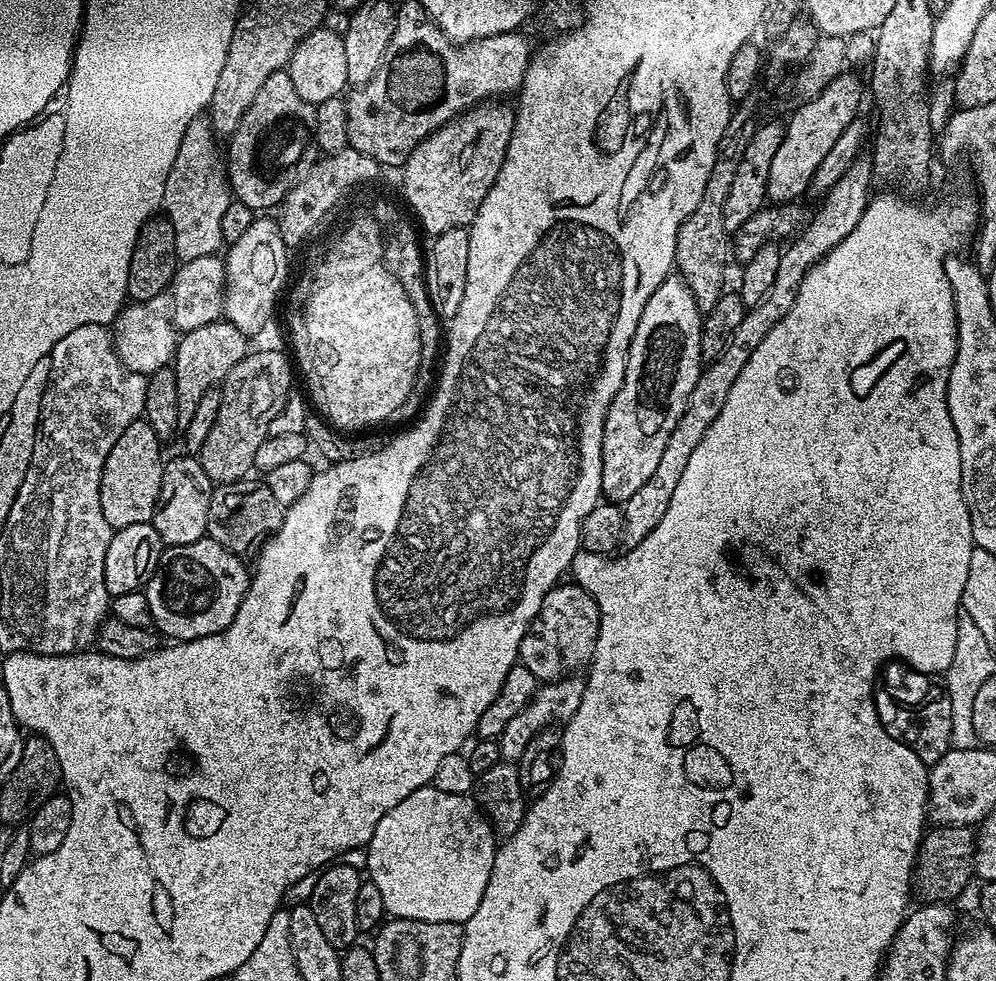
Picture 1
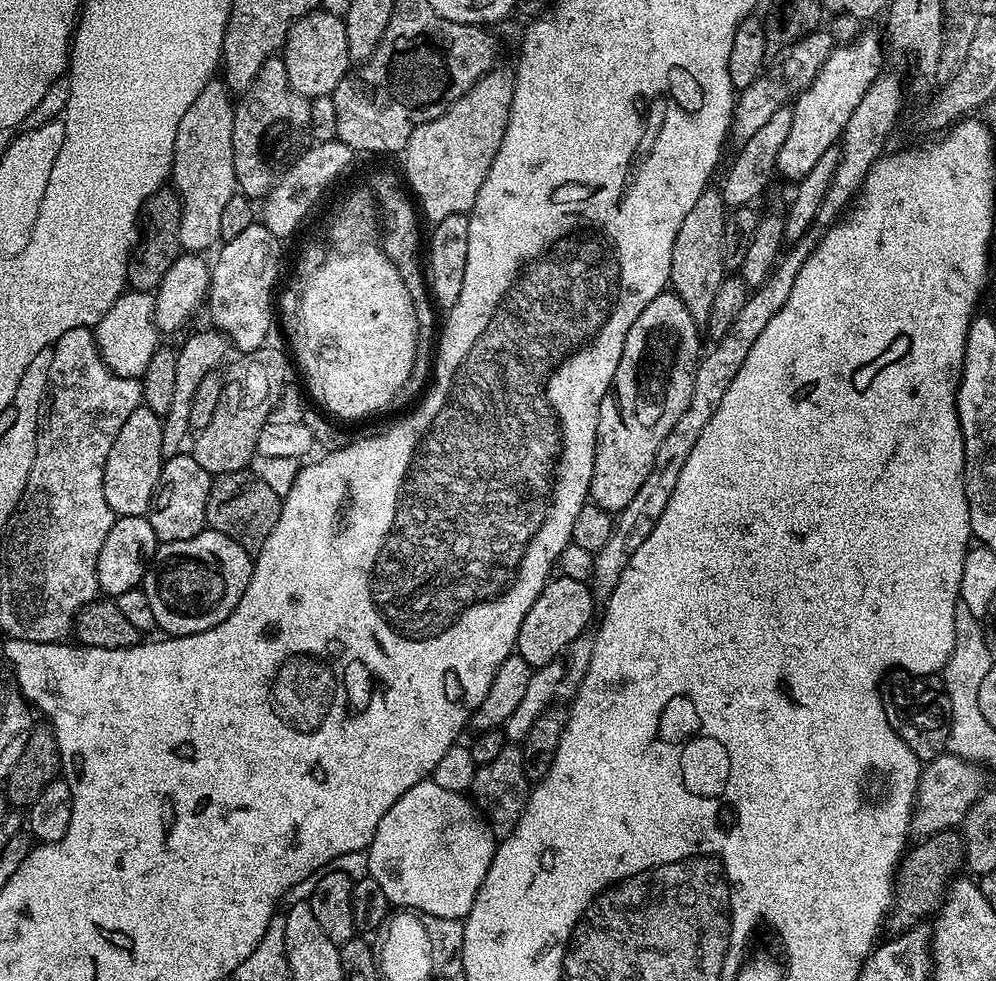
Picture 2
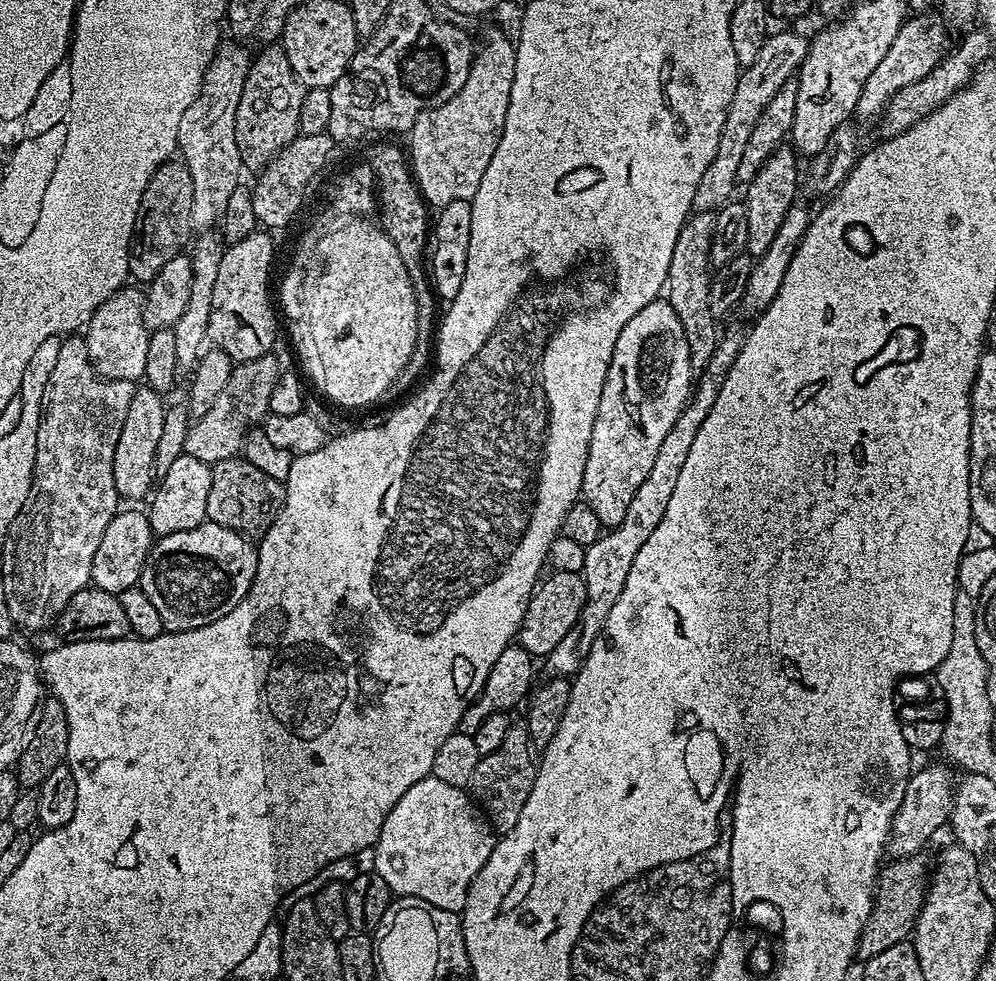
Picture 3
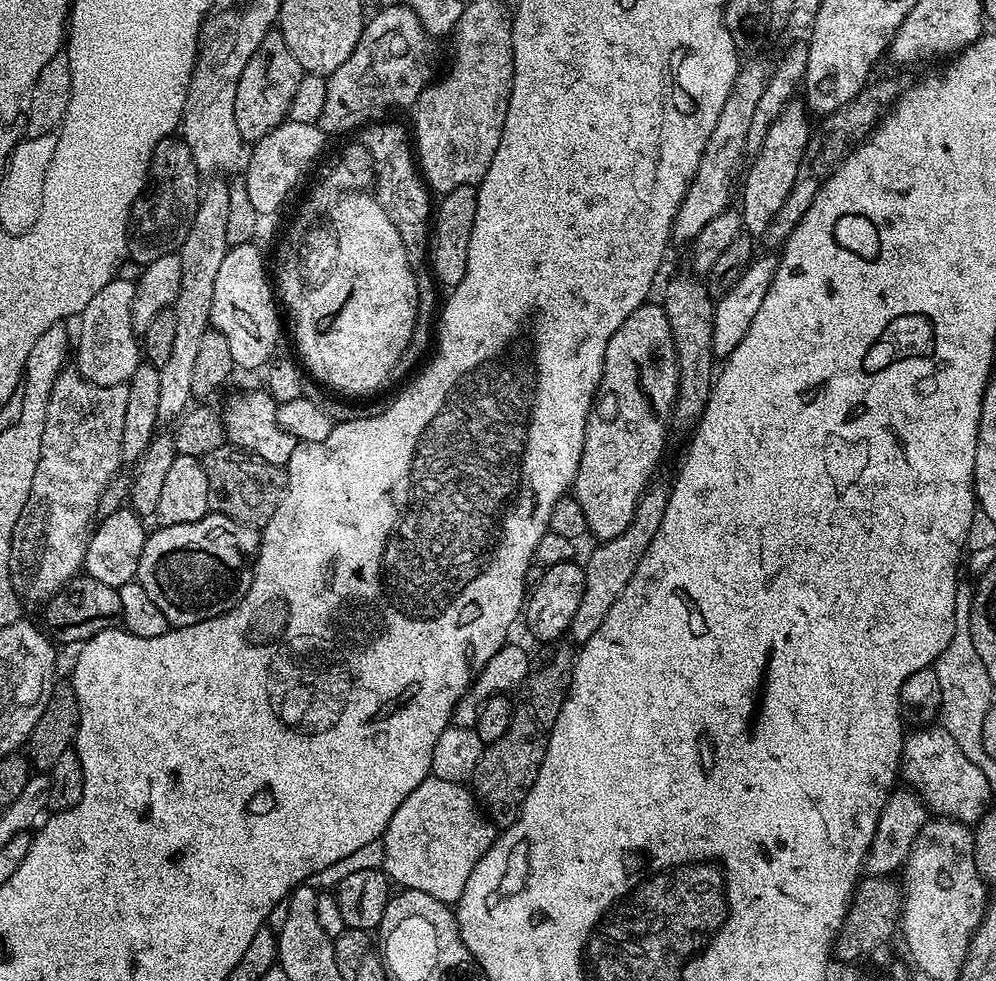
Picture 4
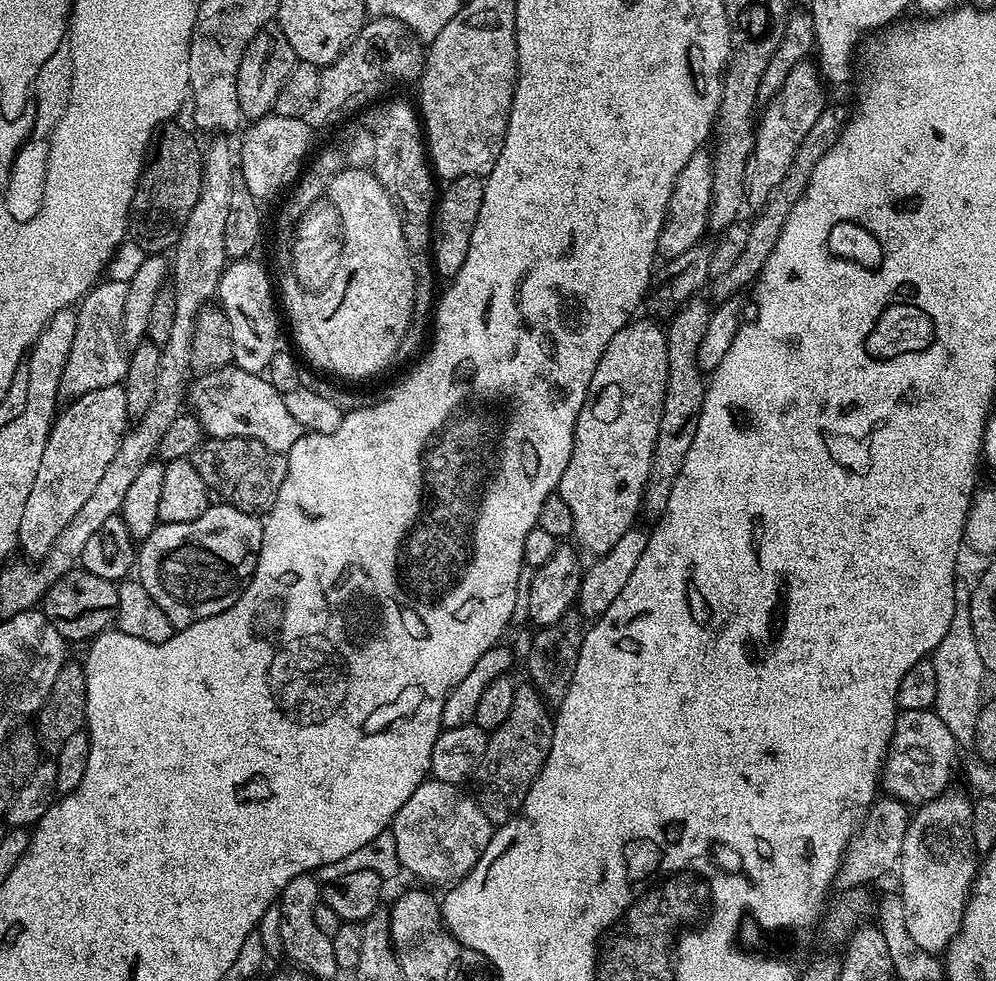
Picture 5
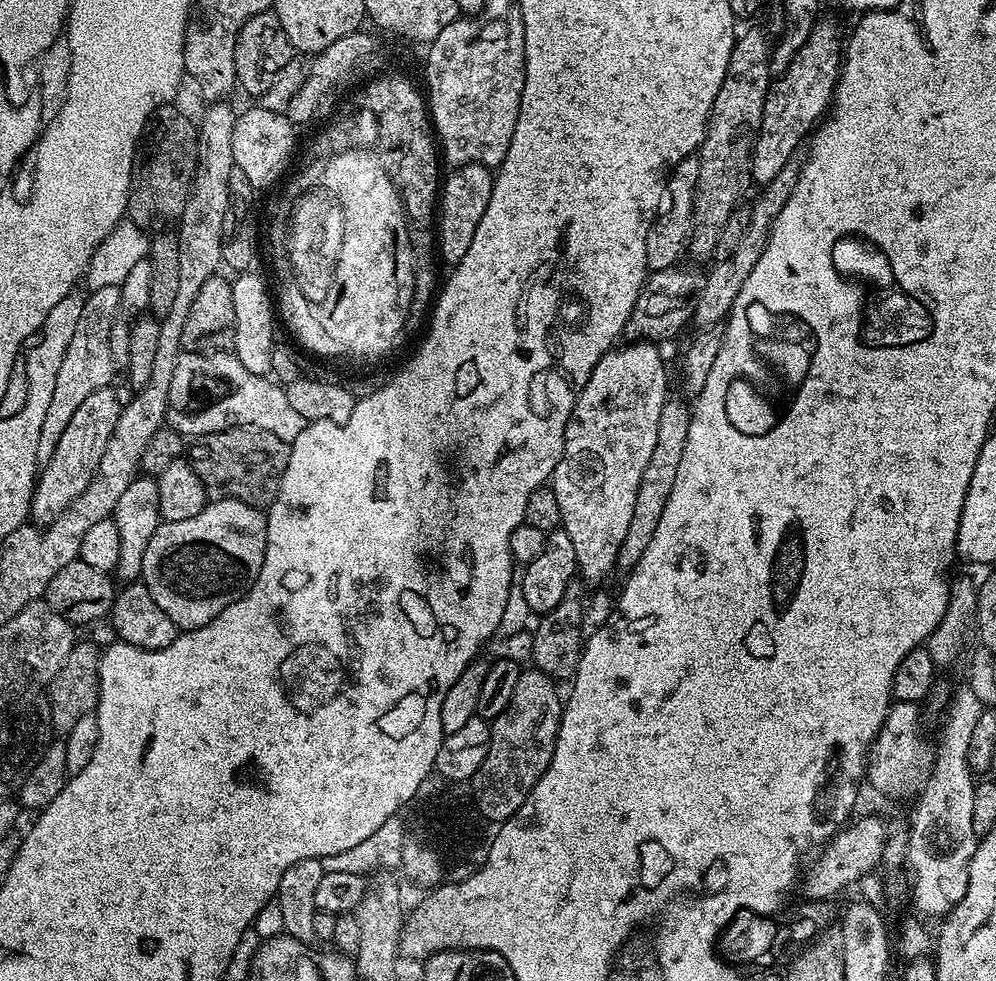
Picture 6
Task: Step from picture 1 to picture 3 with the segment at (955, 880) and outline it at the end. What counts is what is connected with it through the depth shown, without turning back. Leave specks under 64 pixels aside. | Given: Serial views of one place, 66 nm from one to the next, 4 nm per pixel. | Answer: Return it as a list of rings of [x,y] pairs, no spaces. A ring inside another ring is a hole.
[[[927,855],[892,858],[876,875],[876,890],[872,894],[872,909],[856,947],[856,960],[863,962],[882,954],[889,946],[905,943],[913,935],[916,919],[928,894],[930,860]]]

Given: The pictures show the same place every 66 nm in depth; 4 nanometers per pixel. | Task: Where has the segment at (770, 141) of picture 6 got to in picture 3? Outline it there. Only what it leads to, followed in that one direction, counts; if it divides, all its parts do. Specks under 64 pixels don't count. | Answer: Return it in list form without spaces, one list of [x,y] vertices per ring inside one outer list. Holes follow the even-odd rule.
[[[791,147],[777,148],[774,154],[770,154],[770,158],[766,158],[762,170],[758,170],[758,174],[746,186],[745,192],[748,193],[742,197],[748,231],[746,252],[753,258],[766,254],[770,242],[774,242],[779,228],[782,227],[782,218],[786,218],[790,206],[797,203],[796,183],[801,183],[802,172],[801,169],[800,172],[796,169],[796,160],[798,161],[797,153]]]

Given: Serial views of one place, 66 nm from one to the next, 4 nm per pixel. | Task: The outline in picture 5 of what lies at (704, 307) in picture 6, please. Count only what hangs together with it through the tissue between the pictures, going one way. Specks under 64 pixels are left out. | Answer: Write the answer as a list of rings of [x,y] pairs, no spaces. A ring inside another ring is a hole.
[[[832,104],[825,105],[822,114],[818,116],[814,122],[813,128],[806,134],[802,140],[802,145],[798,148],[798,152],[794,156],[794,160],[790,164],[789,170],[786,172],[785,178],[775,188],[773,194],[764,204],[764,207],[759,209],[757,216],[748,227],[748,236],[746,240],[746,249],[742,250],[741,257],[729,272],[715,277],[710,284],[710,292],[712,288],[713,303],[720,303],[722,301],[733,299],[737,297],[738,293],[744,286],[748,287],[760,275],[761,270],[765,266],[766,259],[770,256],[770,251],[774,250],[774,243],[778,242],[778,237],[782,232],[782,228],[786,224],[789,217],[790,210],[793,209],[798,198],[805,192],[806,186],[809,184],[810,176],[814,172],[814,168],[821,160],[822,155],[830,150],[830,147],[837,141],[841,134],[841,130],[847,124],[850,115],[848,109],[844,106],[832,106]]]

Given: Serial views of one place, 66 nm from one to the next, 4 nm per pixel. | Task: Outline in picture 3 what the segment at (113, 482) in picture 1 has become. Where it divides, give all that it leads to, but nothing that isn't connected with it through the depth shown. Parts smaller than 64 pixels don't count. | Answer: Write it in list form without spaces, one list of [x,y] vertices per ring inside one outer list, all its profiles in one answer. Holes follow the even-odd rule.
[[[147,386],[137,387],[134,398],[130,398],[130,410],[126,422],[122,422],[122,434],[118,434],[118,446],[114,446],[114,486],[117,497],[140,500],[149,495],[148,479],[153,479],[154,453],[160,441],[166,409],[165,397]]]

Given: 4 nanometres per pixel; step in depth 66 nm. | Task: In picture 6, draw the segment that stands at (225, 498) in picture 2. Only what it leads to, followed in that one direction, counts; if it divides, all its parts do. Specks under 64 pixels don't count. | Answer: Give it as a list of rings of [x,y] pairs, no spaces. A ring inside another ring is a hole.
[[[227,428],[214,434],[197,436],[187,445],[186,459],[191,464],[194,474],[204,483],[205,489],[212,488],[221,497],[229,500],[241,500],[261,510],[267,509],[276,501],[276,492],[280,488],[280,480],[288,465],[289,441],[278,438],[269,432],[257,428]]]

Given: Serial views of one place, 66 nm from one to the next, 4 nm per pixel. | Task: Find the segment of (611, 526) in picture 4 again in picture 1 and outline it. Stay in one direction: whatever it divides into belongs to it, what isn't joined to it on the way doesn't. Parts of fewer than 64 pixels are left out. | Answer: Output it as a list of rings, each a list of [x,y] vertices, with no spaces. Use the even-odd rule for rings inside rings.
[[[673,274],[650,294],[638,330],[630,342],[626,370],[618,394],[610,402],[602,434],[603,499],[623,506],[654,474],[670,430],[682,418],[702,371],[700,325],[702,313],[690,286]]]

